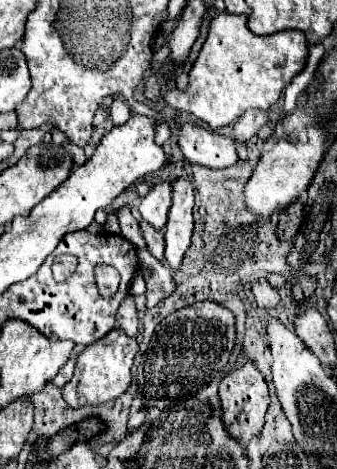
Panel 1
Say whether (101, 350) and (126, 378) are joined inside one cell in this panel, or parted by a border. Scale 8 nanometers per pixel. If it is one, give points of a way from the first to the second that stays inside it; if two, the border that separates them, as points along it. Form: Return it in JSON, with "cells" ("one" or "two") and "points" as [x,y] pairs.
{"cells":"one","points":[[113,365]]}

